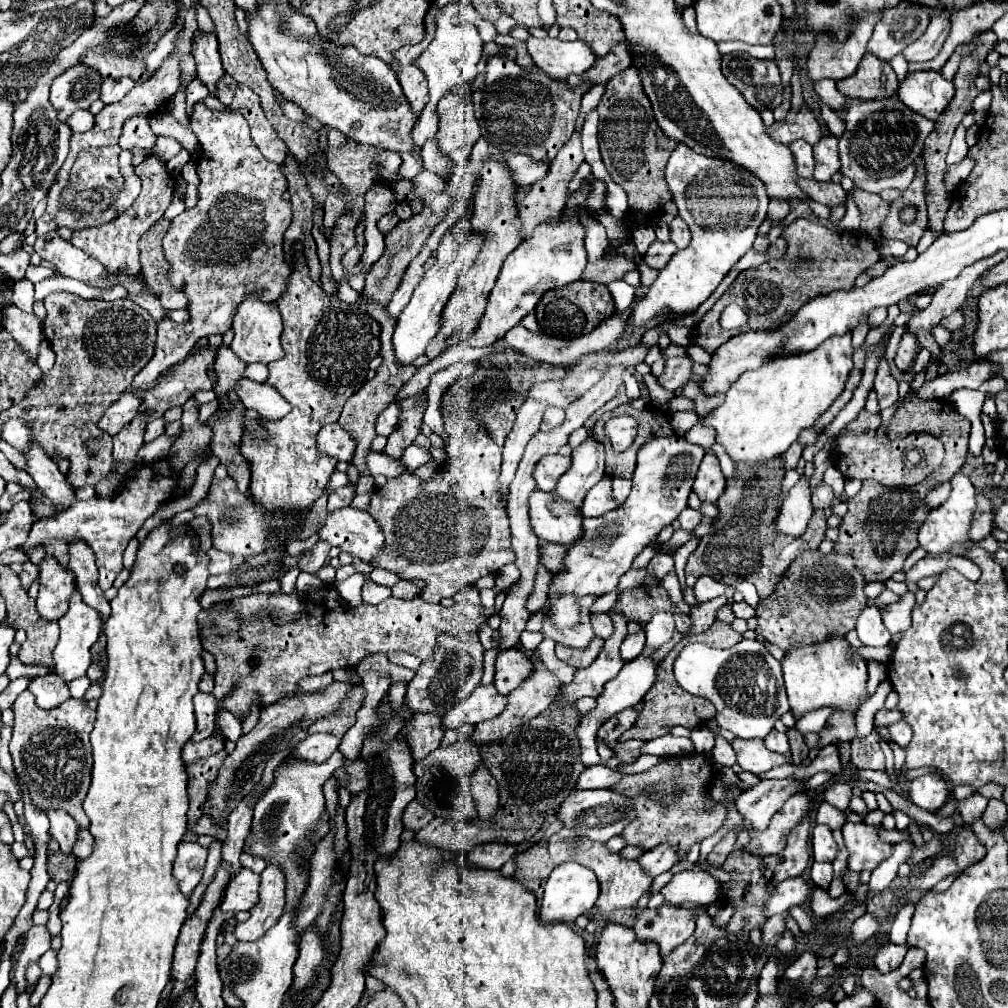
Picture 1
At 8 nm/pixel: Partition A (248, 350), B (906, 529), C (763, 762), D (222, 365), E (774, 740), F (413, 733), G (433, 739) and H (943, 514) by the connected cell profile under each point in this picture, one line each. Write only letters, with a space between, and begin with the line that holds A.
A
B
C
D
E
F G
H

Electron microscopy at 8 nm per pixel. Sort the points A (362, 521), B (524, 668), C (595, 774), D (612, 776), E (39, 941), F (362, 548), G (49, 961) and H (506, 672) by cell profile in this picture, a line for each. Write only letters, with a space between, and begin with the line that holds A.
A F
B H
C D
E
G

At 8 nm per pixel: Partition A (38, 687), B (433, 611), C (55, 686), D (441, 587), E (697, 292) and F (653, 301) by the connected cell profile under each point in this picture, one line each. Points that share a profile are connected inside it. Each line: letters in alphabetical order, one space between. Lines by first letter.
A C
B
D
E F

